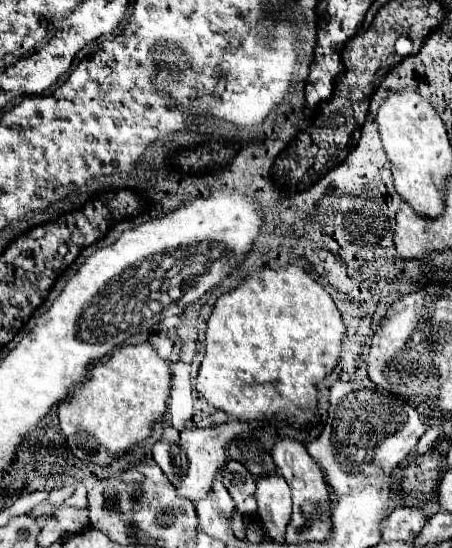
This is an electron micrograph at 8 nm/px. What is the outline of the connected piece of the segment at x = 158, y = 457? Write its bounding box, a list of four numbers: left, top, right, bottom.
[152,421,254,503]

